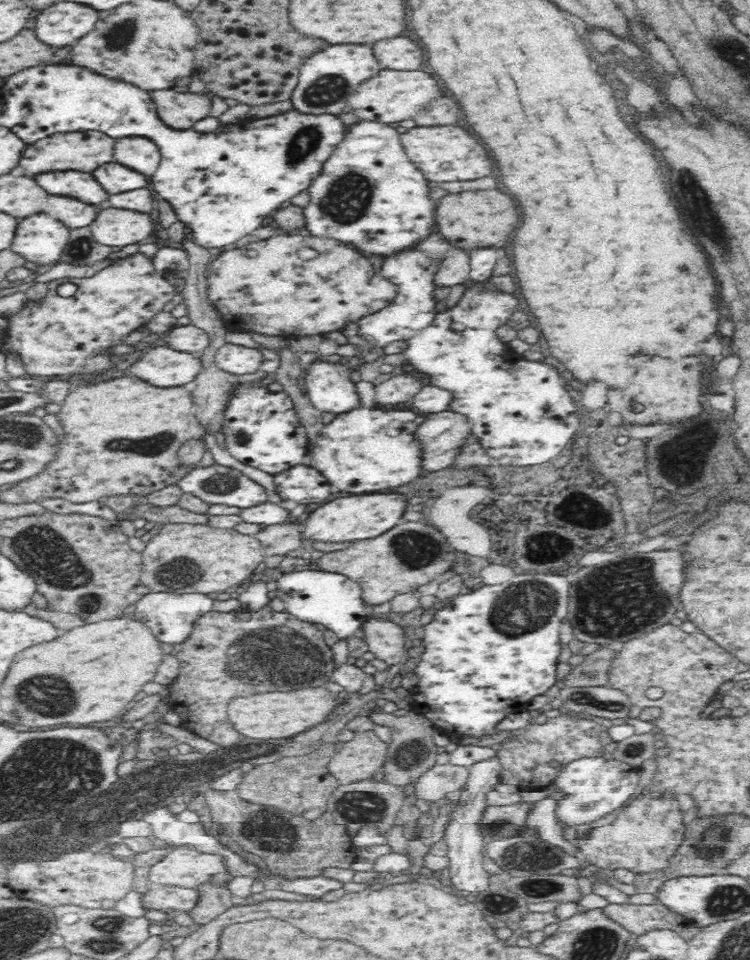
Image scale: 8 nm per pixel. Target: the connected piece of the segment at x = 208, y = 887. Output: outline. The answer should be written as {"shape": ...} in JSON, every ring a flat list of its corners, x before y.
{"shape":[[209,881,199,884,194,889,198,890,200,898,189,914,198,925,207,924,234,907,235,899,229,892,227,884]]}

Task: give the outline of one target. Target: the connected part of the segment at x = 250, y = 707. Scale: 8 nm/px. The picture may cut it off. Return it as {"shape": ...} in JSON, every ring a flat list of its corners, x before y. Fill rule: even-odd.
{"shape":[[305,687,288,692,264,692,250,696,234,696,228,700,230,726,249,740,268,742,270,739,290,738,326,720,337,706,336,695,324,687]]}

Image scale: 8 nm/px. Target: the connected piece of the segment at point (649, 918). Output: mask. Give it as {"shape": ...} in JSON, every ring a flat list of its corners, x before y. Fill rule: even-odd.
{"shape":[[660,902,643,906,609,903,608,906,602,907,602,910,608,918,637,935,662,928,680,933,693,924,686,917,674,913]]}

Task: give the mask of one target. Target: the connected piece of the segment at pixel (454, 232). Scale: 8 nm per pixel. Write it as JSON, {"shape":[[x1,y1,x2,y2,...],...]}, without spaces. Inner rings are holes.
{"shape":[[468,190,460,194,448,194,446,198,440,200,436,208,436,220,440,232,454,244,456,248,462,250,472,250,472,248,486,248,492,244,502,244,510,232,514,232,514,224,518,224,518,208,514,208,514,200,506,196,506,192,496,192,496,190]]}

